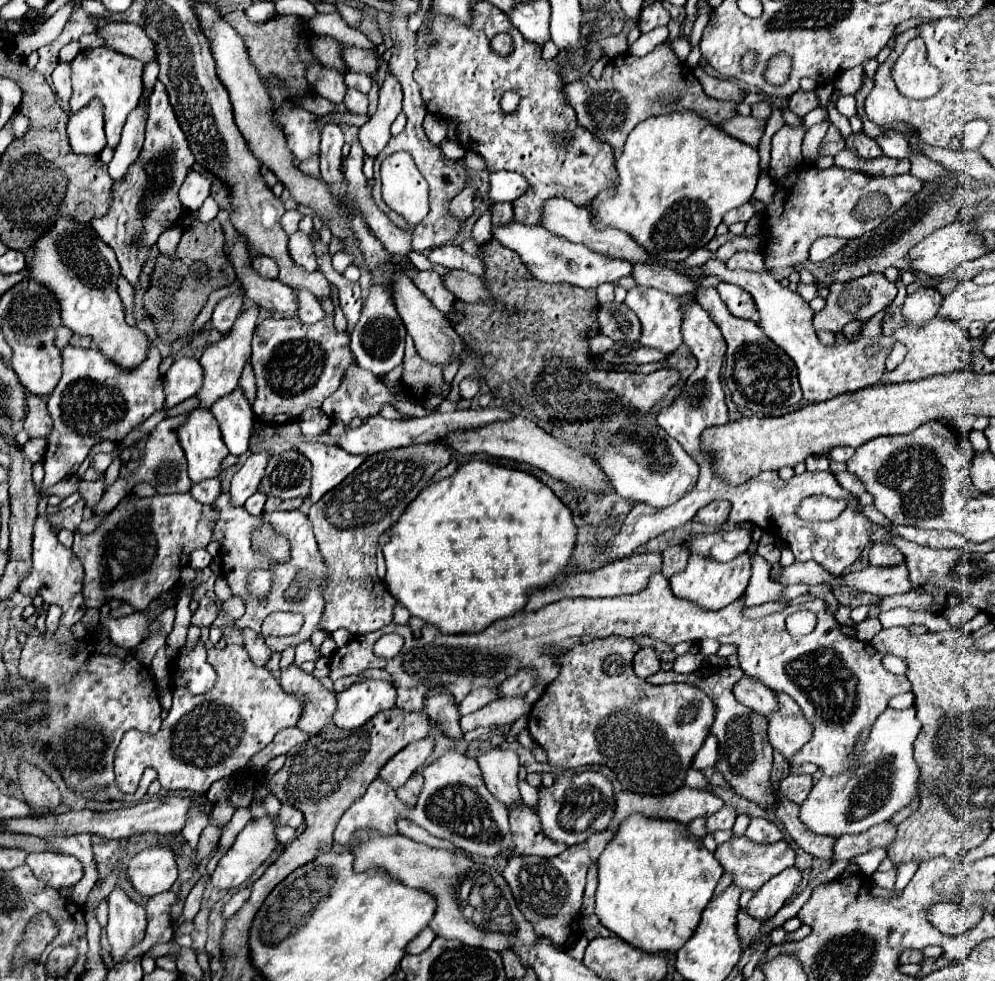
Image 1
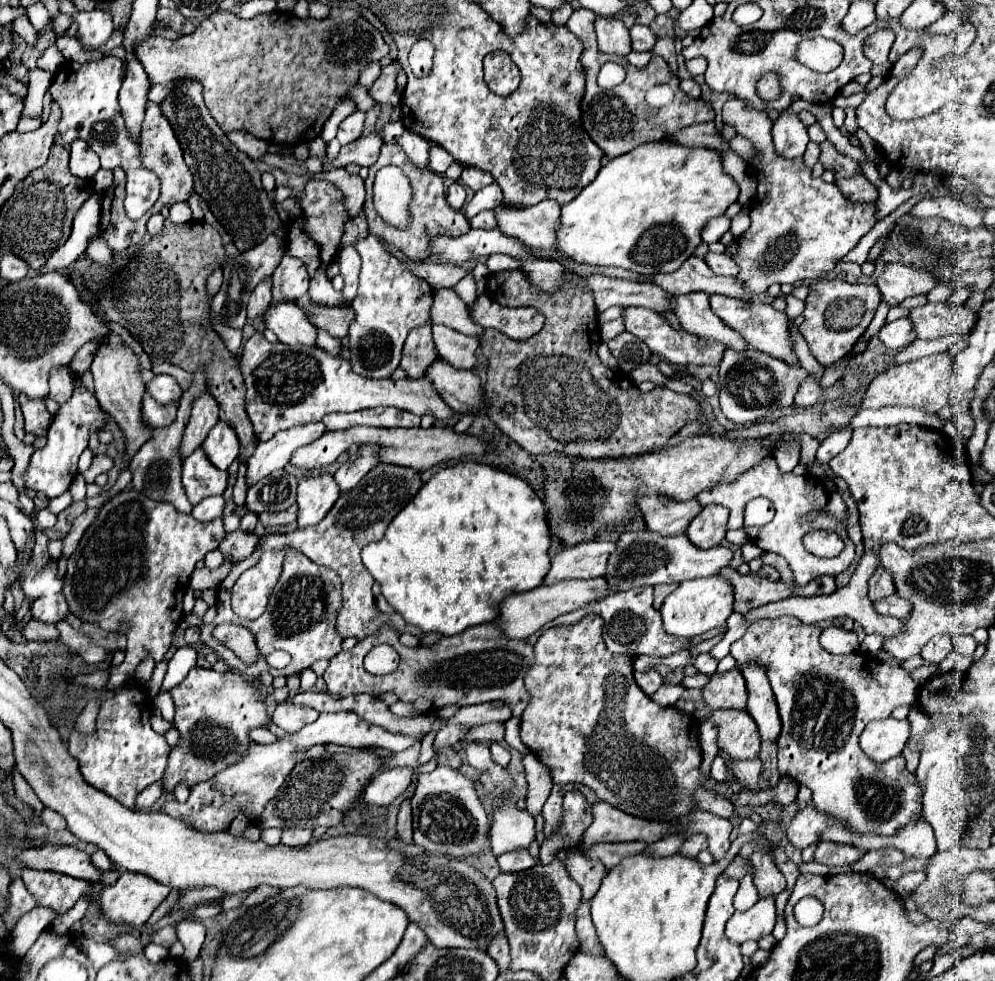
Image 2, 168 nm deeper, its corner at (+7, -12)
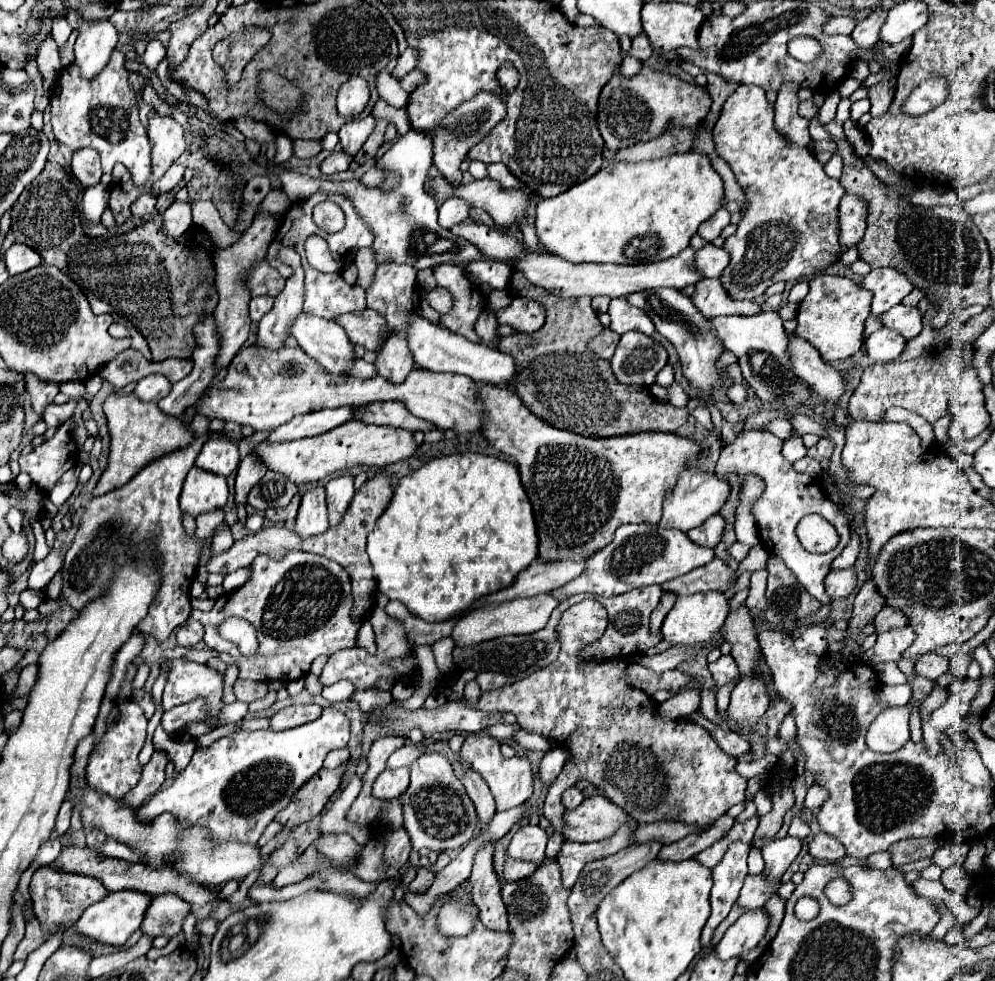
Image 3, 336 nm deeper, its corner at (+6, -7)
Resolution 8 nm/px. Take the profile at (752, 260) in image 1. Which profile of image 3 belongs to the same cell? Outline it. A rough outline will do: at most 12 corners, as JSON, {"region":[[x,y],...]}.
{"region":[[706,243],[696,251],[702,277],[720,277],[730,255]]}

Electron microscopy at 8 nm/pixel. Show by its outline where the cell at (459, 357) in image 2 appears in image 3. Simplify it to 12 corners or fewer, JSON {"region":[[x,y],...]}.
{"region":[[436,265],[438,287],[454,297],[440,323],[472,343],[480,311],[487,304],[481,289],[458,265]]}

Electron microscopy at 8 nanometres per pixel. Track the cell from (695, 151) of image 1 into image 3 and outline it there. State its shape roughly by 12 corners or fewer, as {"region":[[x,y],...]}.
{"region":[[706,155],[610,163],[536,207],[570,263],[688,247],[722,207]]}

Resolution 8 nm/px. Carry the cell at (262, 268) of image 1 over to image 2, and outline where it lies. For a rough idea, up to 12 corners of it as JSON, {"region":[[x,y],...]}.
{"region":[[259,282],[249,298],[247,316],[261,316],[271,302],[271,282]]}

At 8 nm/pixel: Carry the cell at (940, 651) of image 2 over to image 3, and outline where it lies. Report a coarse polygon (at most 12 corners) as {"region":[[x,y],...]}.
{"region":[[926,653],[916,663],[916,675],[936,681],[948,671],[948,659]]}

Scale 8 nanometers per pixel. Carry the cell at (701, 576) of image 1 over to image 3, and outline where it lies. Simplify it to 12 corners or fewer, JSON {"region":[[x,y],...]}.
{"region":[[720,591],[678,597],[662,625],[670,645],[704,645],[720,631]]}

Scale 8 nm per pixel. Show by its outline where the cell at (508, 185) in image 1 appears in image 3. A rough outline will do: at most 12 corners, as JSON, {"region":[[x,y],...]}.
{"region":[[452,197],[438,211],[440,225],[452,229],[468,217],[470,205]]}

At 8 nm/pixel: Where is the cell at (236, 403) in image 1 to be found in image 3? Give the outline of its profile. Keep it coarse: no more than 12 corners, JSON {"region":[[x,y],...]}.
{"region":[[206,441],[196,467],[228,477],[240,463],[236,443]]}

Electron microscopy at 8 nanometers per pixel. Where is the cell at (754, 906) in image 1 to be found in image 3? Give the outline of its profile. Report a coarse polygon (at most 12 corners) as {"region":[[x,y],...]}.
{"region":[[762,909],[746,911],[728,927],[714,953],[740,961],[766,933]]}

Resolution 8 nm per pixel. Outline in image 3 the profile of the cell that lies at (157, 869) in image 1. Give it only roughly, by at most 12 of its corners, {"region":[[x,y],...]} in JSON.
{"region":[[110,893],[72,929],[120,947],[140,927],[152,897]]}

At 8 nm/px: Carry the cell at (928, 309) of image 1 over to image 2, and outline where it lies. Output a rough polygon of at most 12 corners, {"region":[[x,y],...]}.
{"region":[[909,316],[887,322],[879,340],[891,350],[909,346],[913,322]]}

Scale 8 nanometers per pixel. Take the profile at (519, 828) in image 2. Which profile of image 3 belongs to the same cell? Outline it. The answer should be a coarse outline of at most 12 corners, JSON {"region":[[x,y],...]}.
{"region":[[522,825],[508,847],[508,855],[544,861],[548,835],[540,825]]}

